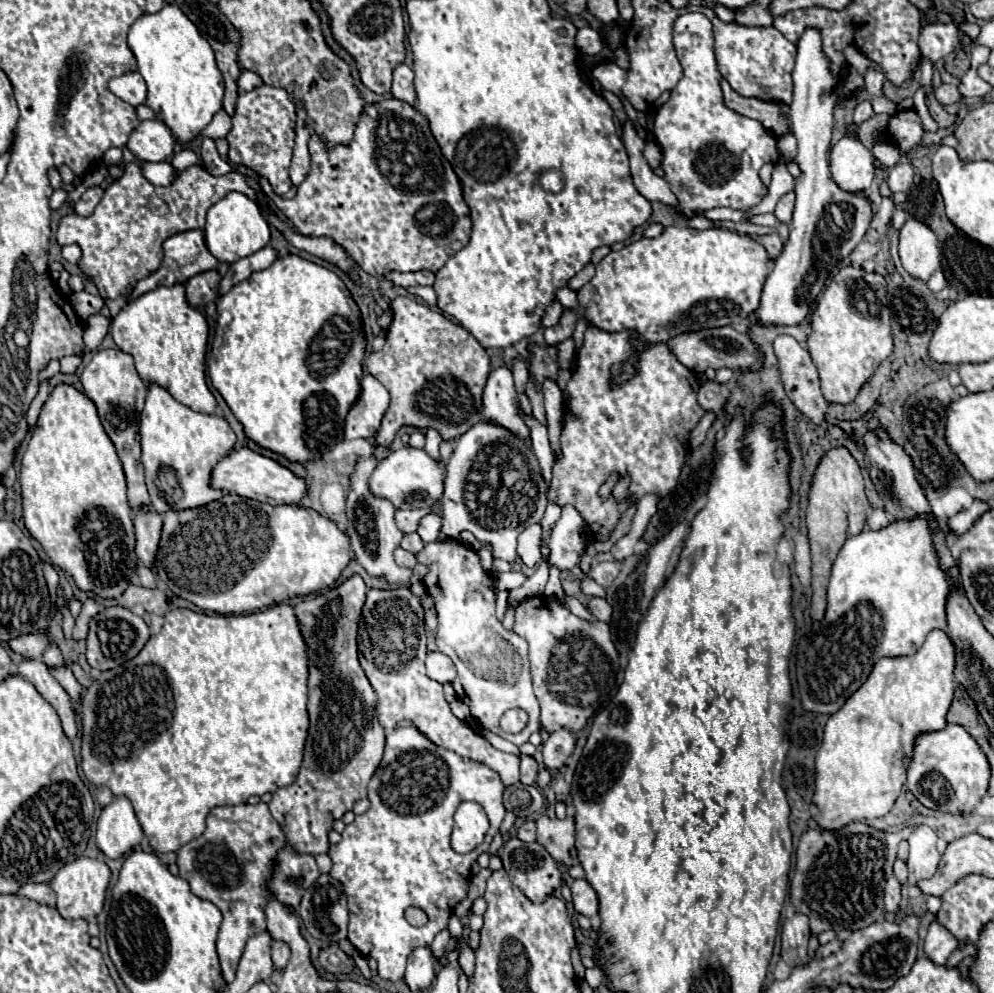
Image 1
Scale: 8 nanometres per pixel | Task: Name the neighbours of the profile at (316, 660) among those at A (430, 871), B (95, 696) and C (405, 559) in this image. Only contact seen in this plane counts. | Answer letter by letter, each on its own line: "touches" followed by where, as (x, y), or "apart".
A: touches (378, 765)
B: touches (306, 703)
C: apart

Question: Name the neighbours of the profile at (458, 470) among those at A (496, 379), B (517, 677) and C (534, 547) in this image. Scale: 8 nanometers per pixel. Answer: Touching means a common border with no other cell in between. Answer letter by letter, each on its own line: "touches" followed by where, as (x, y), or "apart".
A: touches (506, 429)
B: touches (447, 538)
C: touches (520, 533)

